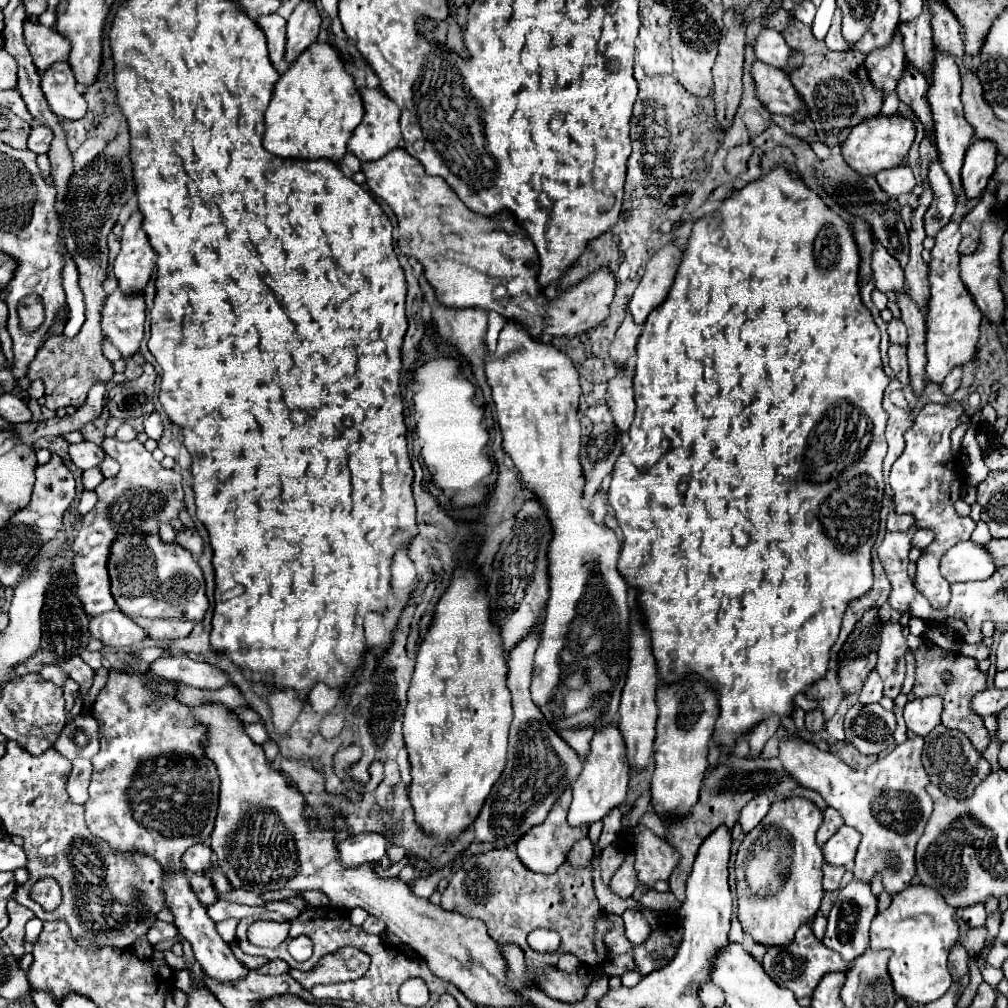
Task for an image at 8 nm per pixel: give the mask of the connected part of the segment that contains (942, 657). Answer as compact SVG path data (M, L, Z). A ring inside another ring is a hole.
M924 640L924 644L918 650L914 650L912 654L916 658L916 682L914 682L916 698L924 698L924 696L932 696L932 694L942 696L944 698L942 724L946 728L962 730L970 738L974 748L978 752L984 752L988 742L990 742L988 730L984 728L982 718L970 710L972 696L978 690L986 690L986 674L982 674L978 670L978 662L974 658L966 658L966 656L960 656L954 652L946 652L928 640Z

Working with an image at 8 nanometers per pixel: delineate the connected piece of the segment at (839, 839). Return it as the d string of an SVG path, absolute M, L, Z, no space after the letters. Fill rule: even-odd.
M840 826L838 832L822 846L824 860L832 866L848 866L858 850L860 834L850 826Z

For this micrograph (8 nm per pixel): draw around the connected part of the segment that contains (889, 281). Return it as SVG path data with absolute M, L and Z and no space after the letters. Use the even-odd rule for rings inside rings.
M874 238L874 252L872 252L872 274L876 288L880 292L896 292L896 290L906 290L904 282L904 270L898 264L896 258L892 258L880 242Z

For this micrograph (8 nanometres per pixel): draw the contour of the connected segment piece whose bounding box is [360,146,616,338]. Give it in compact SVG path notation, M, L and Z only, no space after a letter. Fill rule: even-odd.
M394 148L390 154L382 156L380 160L374 162L364 162L360 168L366 176L366 184L370 192L378 198L382 198L388 206L392 206L396 218L398 218L398 248L402 254L416 258L422 268L426 280L432 284L436 290L438 302L442 306L452 306L452 308L482 308L486 312L494 310L502 314L508 320L514 320L522 324L532 336L538 336L540 332L550 334L550 336L576 336L586 332L590 326L602 322L610 314L610 302L614 298L614 288L616 280L614 274L606 268L600 268L592 276L588 276L584 282L568 290L566 294L560 294L556 300L548 300L544 292L538 288L536 276L538 276L538 254L534 250L532 240L520 228L510 214L498 214L494 218L486 218L480 214L474 214L466 204L458 198L458 194L438 176L428 176L424 172L424 166L410 156L404 148ZM502 284L506 286L506 296L496 298L494 288Z

